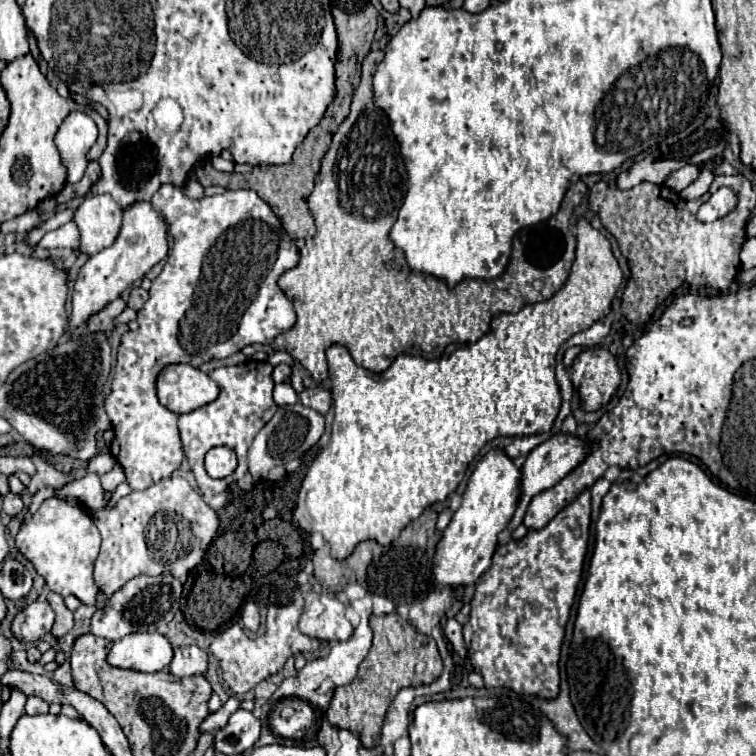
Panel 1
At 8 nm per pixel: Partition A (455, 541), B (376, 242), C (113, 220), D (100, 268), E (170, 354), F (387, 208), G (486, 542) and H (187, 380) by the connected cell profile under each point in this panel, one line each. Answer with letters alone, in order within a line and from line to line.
A G
B F
C
D
E
H

